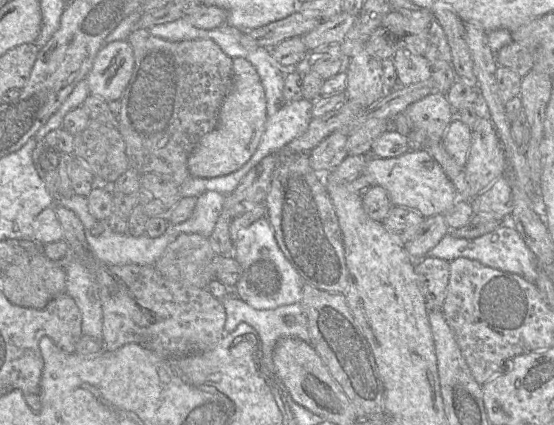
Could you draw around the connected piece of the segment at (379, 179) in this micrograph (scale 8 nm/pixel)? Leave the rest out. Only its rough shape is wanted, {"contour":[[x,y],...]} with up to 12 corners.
{"contour":[[427,150],[372,155],[362,175],[424,218],[459,198]]}

